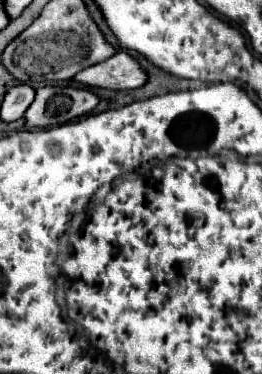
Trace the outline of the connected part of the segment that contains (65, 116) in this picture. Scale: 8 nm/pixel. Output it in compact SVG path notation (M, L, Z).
M73 84L43 86L25 112L25 120L33 128L55 128L89 114L97 104L99 96L89 88L77 88Z

